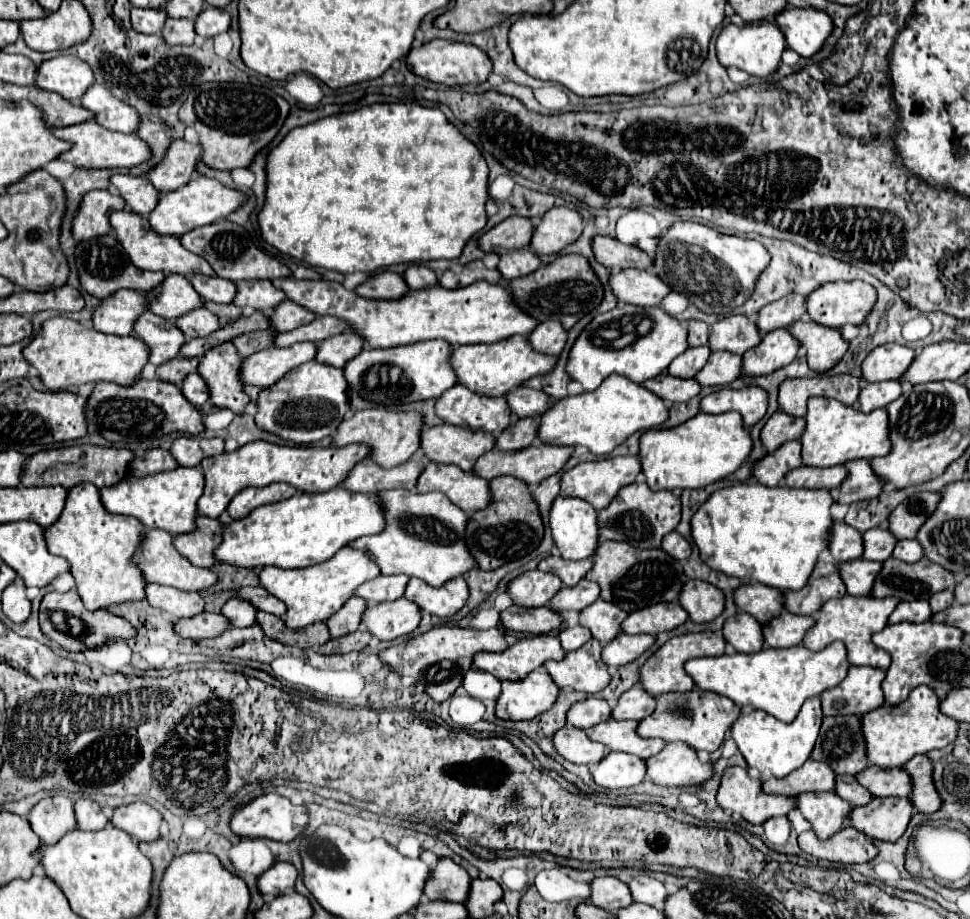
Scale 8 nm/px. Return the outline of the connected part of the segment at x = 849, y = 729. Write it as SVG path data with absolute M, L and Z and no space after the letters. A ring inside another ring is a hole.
M825 717L811 759L827 763L835 773L857 775L869 763L859 731L859 717Z

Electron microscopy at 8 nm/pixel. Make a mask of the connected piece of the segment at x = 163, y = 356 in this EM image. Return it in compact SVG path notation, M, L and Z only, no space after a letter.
M149 311L139 315L133 331L149 347L149 361L153 365L161 365L177 357L179 347L185 343L185 335L175 327L173 321Z

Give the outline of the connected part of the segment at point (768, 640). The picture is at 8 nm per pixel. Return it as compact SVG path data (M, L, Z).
M781 613L769 623L763 625L763 637L765 645L769 647L793 647L799 645L805 631L815 623L813 617L793 615L793 613Z

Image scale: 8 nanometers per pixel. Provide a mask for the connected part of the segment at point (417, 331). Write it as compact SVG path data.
M273 279L271 281L277 289L281 289L289 301L303 305L305 309L309 309L315 315L333 315L343 319L349 327L353 327L353 333L359 335L363 339L365 345L369 347L397 347L397 345L407 345L407 343L417 343L417 341L427 341L427 339L443 339L447 341L451 347L459 347L459 345L469 345L469 343L495 343L501 339L507 339L511 335L529 335L529 331L535 329L537 321L531 319L529 315L523 315L519 311L519 307L515 307L511 303L511 293L507 291L505 283L497 283L497 285L489 285L485 281L467 285L467 287L459 287L459 289L443 289L443 287L429 287L429 289L421 289L421 291L407 291L403 297L399 299L385 299L385 301L377 301L377 299L363 299L359 295L355 295L355 291L345 289L341 283L335 281L297 281L297 279Z

